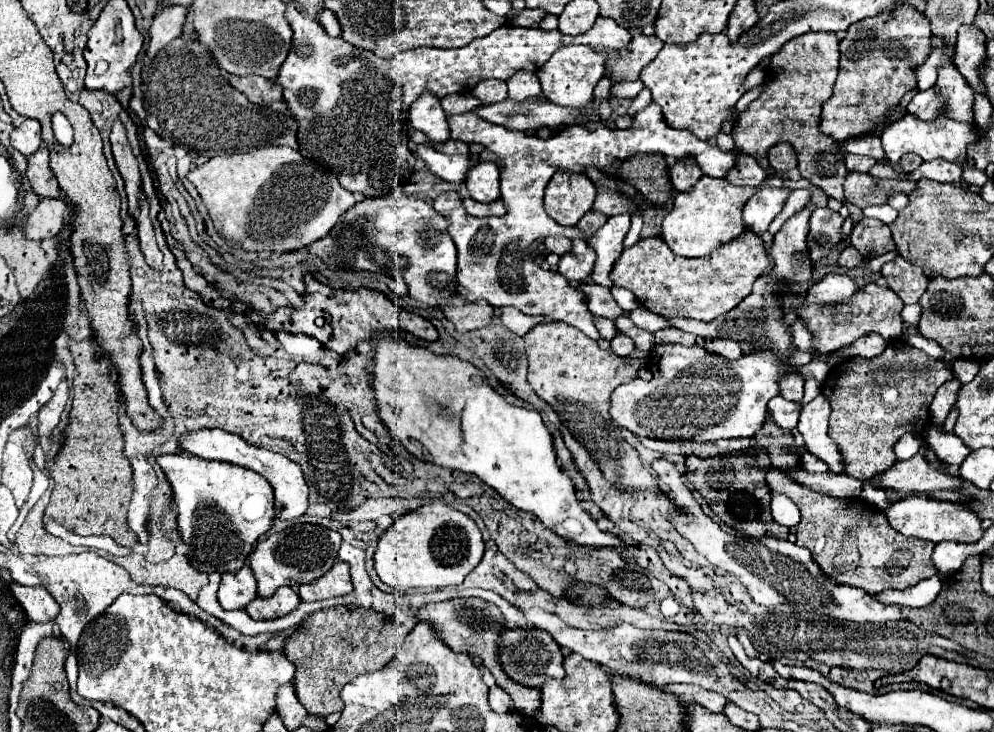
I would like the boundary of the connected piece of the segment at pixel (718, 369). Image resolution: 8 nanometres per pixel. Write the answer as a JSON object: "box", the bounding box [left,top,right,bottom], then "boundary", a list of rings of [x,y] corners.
{"box":[610,345,784,441],"boundary":[[[658,345],[652,351],[646,367],[652,371],[650,381],[630,381],[614,389],[610,397],[610,419],[626,427],[634,435],[668,441],[718,441],[754,437],[768,417],[768,401],[780,395],[778,379],[784,373],[782,365],[778,365],[778,361],[770,353],[742,355],[740,359],[732,361],[708,353],[700,345]]]}

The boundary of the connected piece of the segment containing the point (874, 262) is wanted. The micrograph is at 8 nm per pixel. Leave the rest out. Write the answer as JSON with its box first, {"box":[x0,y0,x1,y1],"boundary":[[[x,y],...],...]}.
{"box":[866,253,898,275],"boundary":[[[884,253],[884,255],[880,255],[880,257],[872,257],[872,259],[868,259],[866,271],[868,271],[870,275],[876,275],[876,273],[882,271],[882,265],[884,265],[884,263],[894,261],[896,257],[898,257],[898,253]]]}

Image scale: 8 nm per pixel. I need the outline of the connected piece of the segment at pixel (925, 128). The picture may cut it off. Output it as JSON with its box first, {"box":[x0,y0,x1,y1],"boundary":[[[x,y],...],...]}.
{"box":[882,113,978,165],"boundary":[[[906,113],[902,119],[890,123],[882,135],[882,147],[886,151],[886,157],[892,165],[896,165],[902,155],[906,153],[916,153],[920,155],[924,161],[932,161],[932,159],[946,159],[946,161],[952,161],[952,163],[958,163],[962,165],[964,163],[964,157],[966,157],[966,145],[976,141],[978,139],[978,127],[974,123],[958,123],[958,121],[952,121],[948,117],[938,117],[936,121],[928,123],[928,121],[920,121],[918,117]]]}

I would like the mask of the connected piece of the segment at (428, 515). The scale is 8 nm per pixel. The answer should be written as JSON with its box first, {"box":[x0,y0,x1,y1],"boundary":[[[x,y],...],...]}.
{"box":[374,503,484,591],"boundary":[[[428,503],[402,515],[382,533],[374,561],[376,573],[386,585],[396,591],[408,591],[460,585],[482,561],[482,555],[484,541],[480,529],[468,515],[444,503]]]}

